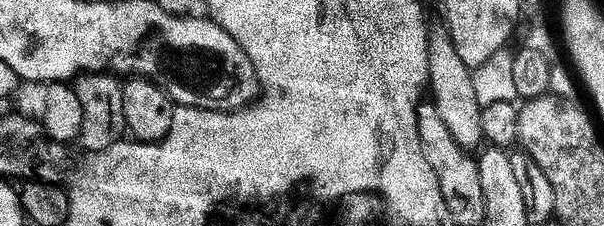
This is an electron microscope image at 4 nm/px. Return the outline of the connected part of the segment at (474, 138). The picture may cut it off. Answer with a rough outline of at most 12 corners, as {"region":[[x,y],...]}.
{"region":[[448,32],[430,36],[428,88],[455,143],[485,141],[474,70]]}

